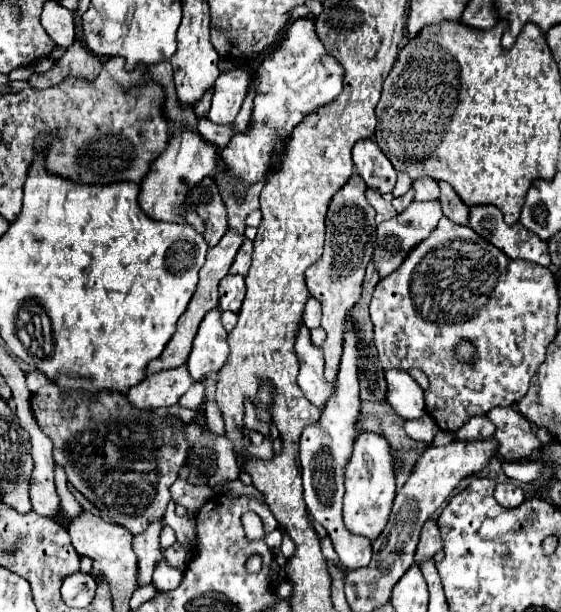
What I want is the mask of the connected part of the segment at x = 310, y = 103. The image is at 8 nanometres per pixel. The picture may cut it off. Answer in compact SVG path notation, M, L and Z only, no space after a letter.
M304 17L290 23L278 45L274 45L254 67L254 81L256 97L250 125L244 133L236 133L222 149L228 173L238 177L246 187L266 179L276 145L286 143L294 127L302 123L306 115L312 115L326 103L332 103L342 93L342 65L322 47L322 41L314 31L314 21Z

